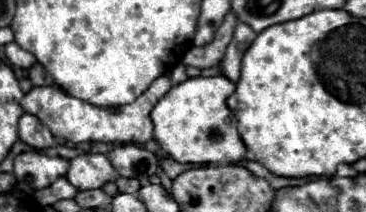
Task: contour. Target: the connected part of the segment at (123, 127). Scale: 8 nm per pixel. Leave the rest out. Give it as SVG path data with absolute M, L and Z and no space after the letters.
M161 75L133 103L119 105L119 107L97 107L97 105L91 105L87 101L67 95L59 87L33 87L21 99L21 107L25 113L39 117L55 137L61 137L71 143L105 141L105 143L141 143L143 145L153 139L151 109L169 89L171 89L171 79L167 75Z

